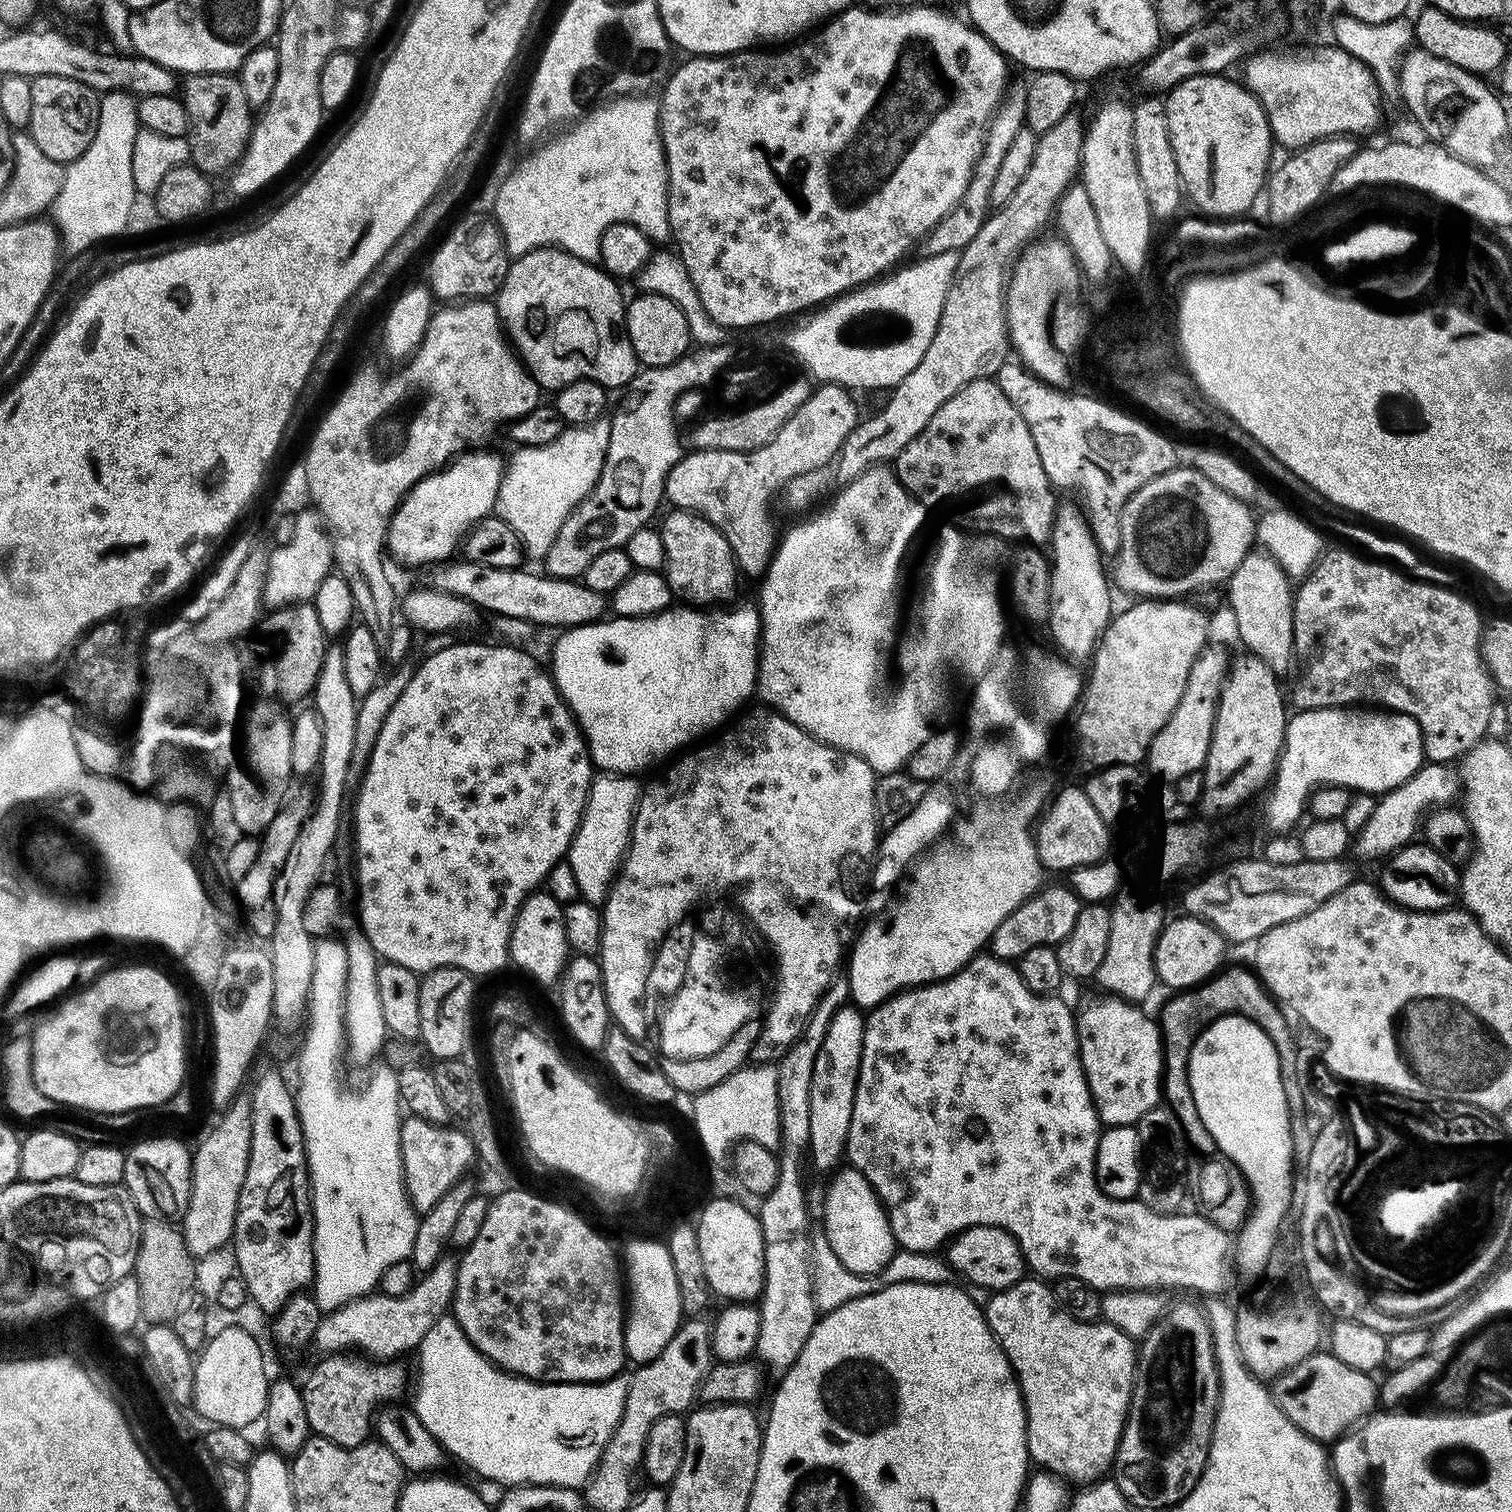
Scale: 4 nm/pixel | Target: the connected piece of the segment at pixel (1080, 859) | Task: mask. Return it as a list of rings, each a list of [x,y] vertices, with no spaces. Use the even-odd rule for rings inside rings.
[[[1064,788],[1051,797],[1050,803],[1045,807],[1038,823],[1034,828],[1034,839],[1036,841],[1036,853],[1040,863],[1045,869],[1056,872],[1067,871],[1069,867],[1077,867],[1085,861],[1087,863],[1099,863],[1105,857],[1105,837],[1108,830],[1106,823],[1094,810],[1094,805],[1087,797],[1085,789]],[[1066,860],[1069,864],[1066,866]]]

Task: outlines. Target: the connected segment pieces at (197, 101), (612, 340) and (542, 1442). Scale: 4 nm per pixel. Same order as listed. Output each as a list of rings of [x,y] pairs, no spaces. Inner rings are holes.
[[[197,72],[185,80],[188,81],[182,84],[182,101],[188,115],[186,139],[191,152],[190,160],[198,171],[216,178],[219,172],[227,173],[239,164],[240,157],[248,149],[254,109],[246,102],[246,94],[235,75],[227,72]]]
[[[536,248],[525,256],[517,256],[509,263],[508,273],[500,291],[494,297],[500,323],[511,347],[522,361],[527,373],[541,389],[559,390],[579,380],[593,380],[595,384],[623,385],[624,368],[635,373],[638,361],[634,346],[630,346],[624,325],[626,296],[620,293],[613,277],[603,267],[571,256],[563,248]]]
[[[441,1334],[438,1338],[422,1338],[418,1354],[420,1354],[420,1377],[417,1380],[415,1377],[414,1380],[414,1388],[416,1384],[414,1410],[418,1418],[422,1418],[422,1426],[426,1426],[426,1430],[430,1430],[434,1438],[438,1438],[438,1442],[451,1459],[453,1456],[454,1459],[461,1460],[466,1467],[473,1468],[478,1475],[485,1476],[488,1480],[497,1480],[498,1483],[504,1484],[503,1486],[547,1484],[554,1488],[583,1489],[584,1485],[592,1479],[602,1450],[622,1418],[622,1406],[626,1406],[629,1377],[624,1374],[614,1376],[611,1380],[603,1380],[601,1384],[541,1384],[539,1380],[526,1380],[523,1376],[514,1376],[510,1372],[500,1371],[469,1340],[459,1340],[454,1334]]]

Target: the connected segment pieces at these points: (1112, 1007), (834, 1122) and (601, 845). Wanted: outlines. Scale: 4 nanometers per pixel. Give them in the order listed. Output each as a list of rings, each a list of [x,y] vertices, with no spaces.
[[[1109,994],[1100,997],[1088,1001],[1076,1014],[1080,1060],[1163,1060],[1157,1021],[1135,1003]]]
[[[843,1006],[830,1018],[829,1029],[814,1060],[810,1079],[810,1164],[820,1172],[835,1171],[842,1160],[848,1141],[854,1094],[860,1073],[862,1038],[866,1016],[855,1006]]]
[[[604,772],[593,775],[592,785],[588,791],[588,800],[584,804],[584,815],[580,817],[580,825],[574,834],[572,844],[568,848],[566,859],[570,866],[574,866],[574,878],[578,881],[579,899],[597,906],[603,905],[608,896],[608,890],[612,887],[612,881],[616,879],[616,873],[620,871],[625,852],[628,851],[632,839],[632,818],[636,815],[636,803],[640,801],[642,784],[635,775],[621,774],[618,772]]]

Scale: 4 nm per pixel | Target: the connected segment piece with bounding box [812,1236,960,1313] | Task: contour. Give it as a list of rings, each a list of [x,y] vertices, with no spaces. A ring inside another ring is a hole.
[[[825,1237],[813,1241],[812,1282],[814,1286],[814,1301],[819,1311],[830,1312],[855,1297],[876,1293],[888,1285],[915,1284],[953,1284],[959,1281],[960,1275],[953,1270],[948,1262],[935,1253],[906,1251],[899,1249],[893,1253],[891,1261],[880,1272],[873,1276],[859,1276],[856,1272],[846,1269],[829,1246]]]

